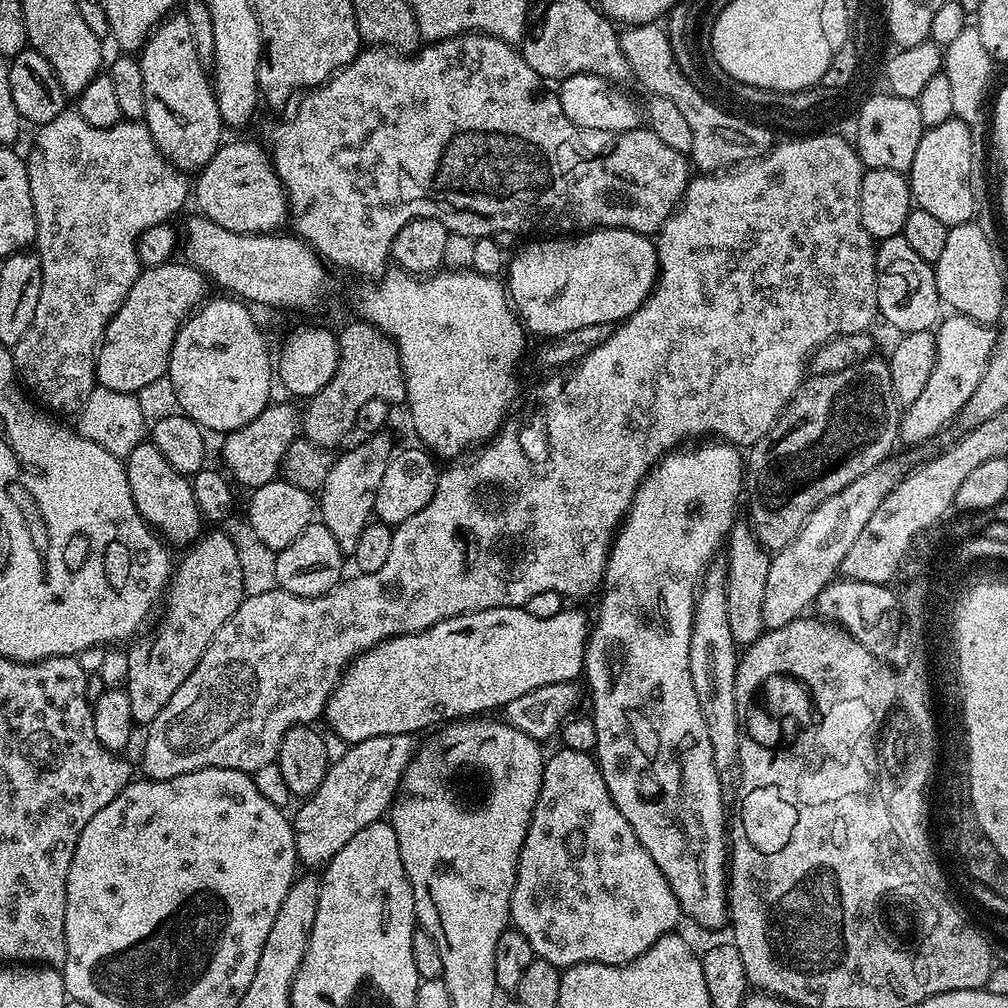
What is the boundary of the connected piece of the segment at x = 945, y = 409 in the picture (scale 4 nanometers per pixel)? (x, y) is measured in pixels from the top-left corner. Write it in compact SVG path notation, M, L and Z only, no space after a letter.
M946 316L939 321L934 332L936 365L930 372L930 379L922 394L918 394L918 398L914 398L914 402L903 409L900 418L900 440L903 443L922 444L932 440L951 420L953 423L959 417L962 406L970 402L970 394L974 394L978 382L982 382L982 374L986 374L986 366L996 349L998 332L995 327L979 324L969 316Z

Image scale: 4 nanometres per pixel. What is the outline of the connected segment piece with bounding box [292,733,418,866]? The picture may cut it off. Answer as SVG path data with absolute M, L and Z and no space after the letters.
M411 733L364 739L329 765L321 786L301 803L292 820L301 865L326 864L358 831L377 823L391 809L401 778L415 756L418 744L414 740Z

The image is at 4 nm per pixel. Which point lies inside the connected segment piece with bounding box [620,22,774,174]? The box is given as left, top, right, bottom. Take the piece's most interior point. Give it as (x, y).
(721, 139)

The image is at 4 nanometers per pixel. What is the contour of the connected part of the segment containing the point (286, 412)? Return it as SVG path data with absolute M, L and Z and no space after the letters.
M269 403L262 414L254 418L254 422L246 422L246 426L223 437L224 445L220 448L220 456L224 459L223 467L227 475L245 490L266 486L281 475L280 463L283 455L286 454L287 447L298 439L301 428L302 416L297 409L295 412L288 404Z

